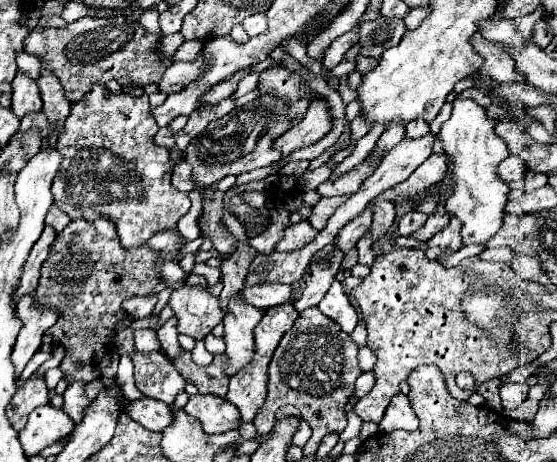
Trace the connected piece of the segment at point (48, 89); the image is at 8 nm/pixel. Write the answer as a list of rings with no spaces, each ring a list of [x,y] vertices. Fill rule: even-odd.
[[[42,63],[42,71],[40,71],[40,77],[36,83],[40,87],[42,101],[44,101],[42,111],[46,113],[50,123],[58,125],[58,133],[60,133],[64,127],[64,121],[70,113],[70,103],[64,97],[64,89],[60,87],[60,81],[56,81],[56,75],[52,75],[52,71],[46,69],[44,63]]]

